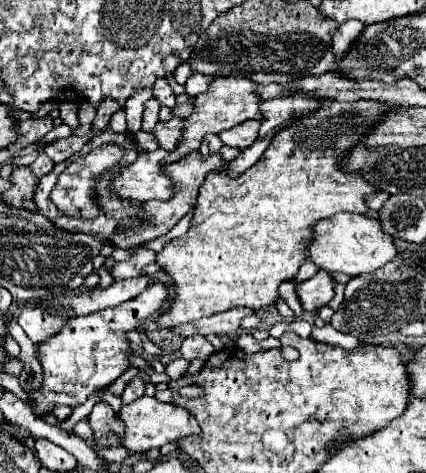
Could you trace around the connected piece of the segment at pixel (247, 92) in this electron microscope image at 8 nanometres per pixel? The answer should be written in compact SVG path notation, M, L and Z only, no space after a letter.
M216 77L208 91L204 93L198 93L194 97L194 111L184 119L184 129L182 129L182 137L180 137L180 143L178 147L168 155L164 157L164 165L166 163L172 163L174 159L180 159L182 155L186 155L186 151L194 151L200 147L202 143L202 137L206 133L214 133L218 135L220 131L224 129L230 129L242 121L248 121L248 119L262 119L262 113L258 109L258 103L260 99L254 95L254 89L256 89L256 83L250 81L250 79L240 79L240 77L226 77L226 79L220 79Z

